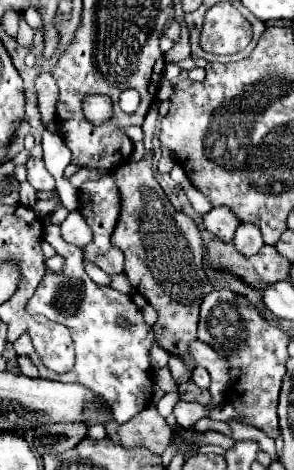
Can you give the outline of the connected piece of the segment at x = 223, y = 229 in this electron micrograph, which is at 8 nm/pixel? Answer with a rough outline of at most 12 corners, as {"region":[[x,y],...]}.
{"region":[[229,208],[203,216],[205,230],[231,242],[237,216]]}

